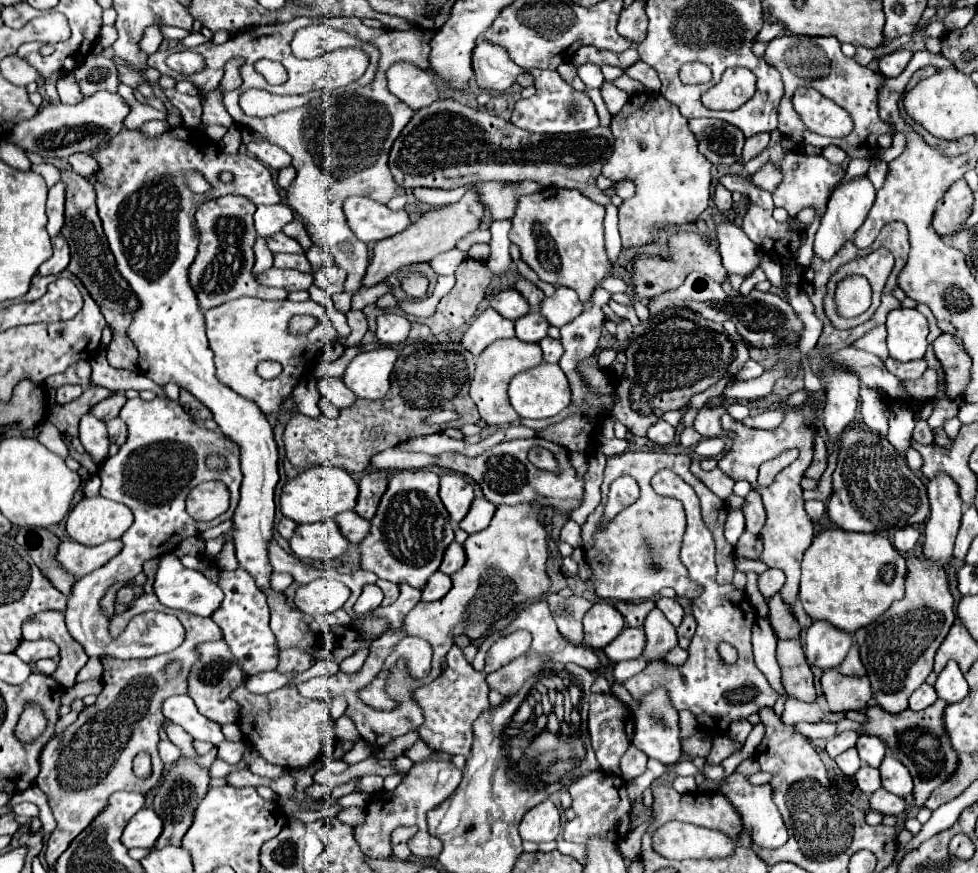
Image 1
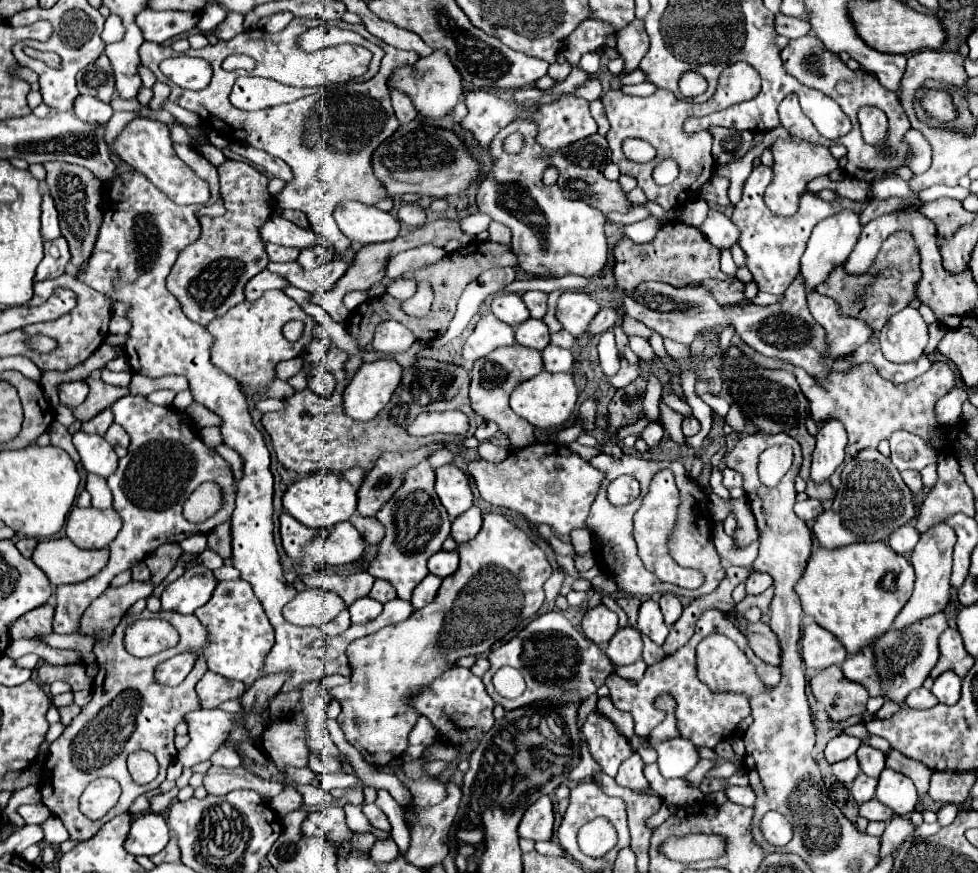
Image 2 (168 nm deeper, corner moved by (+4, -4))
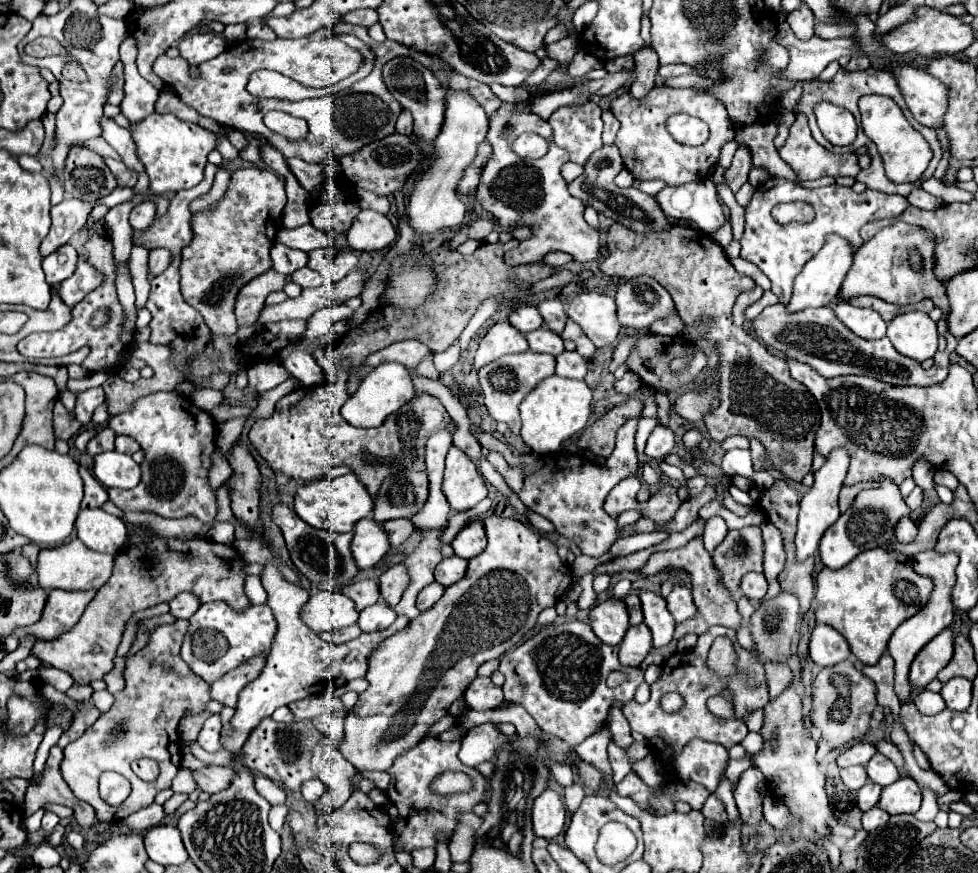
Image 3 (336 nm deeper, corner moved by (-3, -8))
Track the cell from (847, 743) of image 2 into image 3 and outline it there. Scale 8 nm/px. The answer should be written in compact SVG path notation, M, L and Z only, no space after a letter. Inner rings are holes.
M857 742L851 748L841 752L841 756L837 758L837 766L839 768L847 768L847 766L853 766L853 764L865 766L873 758L875 752L877 750L875 750L875 746L871 742Z

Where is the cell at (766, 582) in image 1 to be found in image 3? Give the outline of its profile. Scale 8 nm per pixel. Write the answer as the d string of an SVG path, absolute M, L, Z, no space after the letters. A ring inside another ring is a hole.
M749 572L743 576L741 580L741 592L751 598L751 600L759 600L767 594L767 580L763 574L755 574L755 572Z

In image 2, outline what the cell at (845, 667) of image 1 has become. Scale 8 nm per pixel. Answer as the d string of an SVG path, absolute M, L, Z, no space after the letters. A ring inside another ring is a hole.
M864 648L862 652L846 658L842 664L842 672L850 680L862 684L870 692L870 696L884 696L882 680L880 680L880 674L876 670L876 658L874 658L872 648Z

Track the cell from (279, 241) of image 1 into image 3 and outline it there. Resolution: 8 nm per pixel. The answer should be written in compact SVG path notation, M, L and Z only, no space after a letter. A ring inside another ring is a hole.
M273 244L271 260L273 260L273 268L277 272L289 276L291 272L295 272L307 264L307 254L301 250L291 250L283 244Z

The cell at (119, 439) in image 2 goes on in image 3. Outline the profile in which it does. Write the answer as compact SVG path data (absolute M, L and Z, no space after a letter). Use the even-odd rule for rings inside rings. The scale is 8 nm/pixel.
M117 436L117 442L115 442L115 450L117 452L123 452L123 454L133 454L139 450L139 444L137 440L133 440L131 436Z

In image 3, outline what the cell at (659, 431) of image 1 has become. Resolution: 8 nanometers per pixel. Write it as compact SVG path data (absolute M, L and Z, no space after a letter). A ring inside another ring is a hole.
M657 426L649 440L647 440L647 448L645 448L645 454L649 458L665 458L673 448L673 432L667 428L667 426Z

